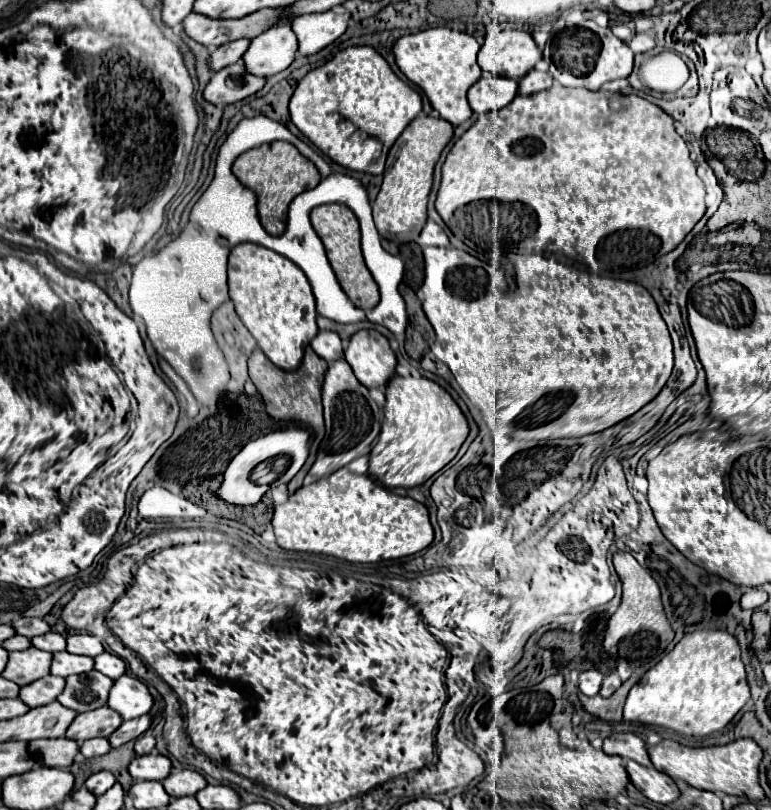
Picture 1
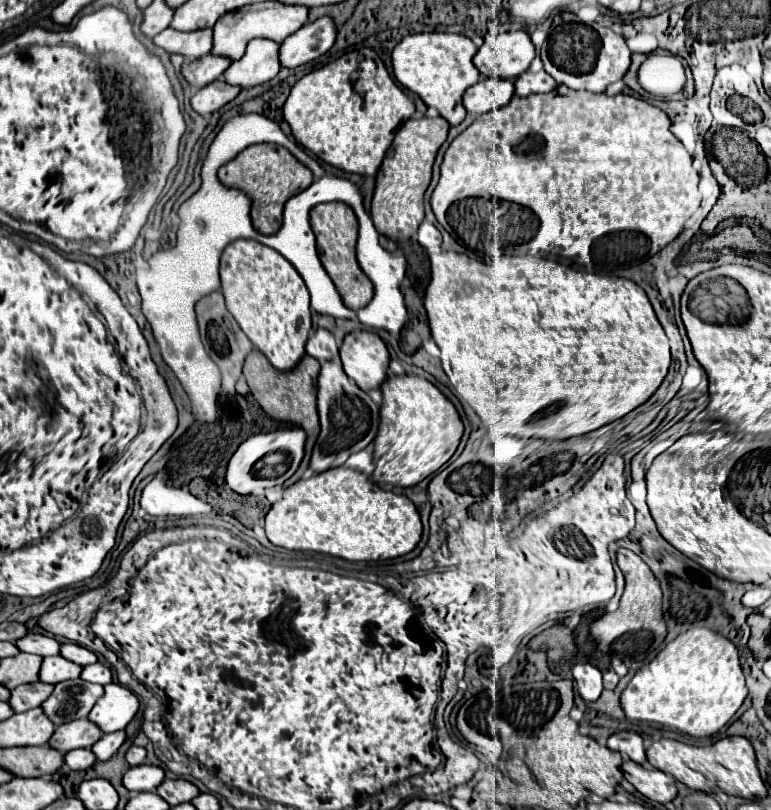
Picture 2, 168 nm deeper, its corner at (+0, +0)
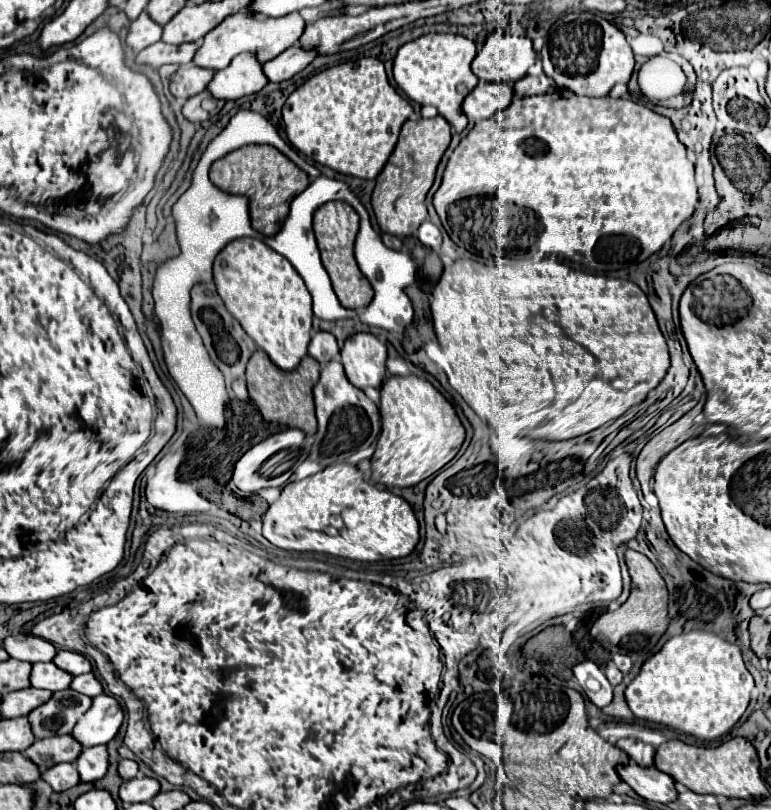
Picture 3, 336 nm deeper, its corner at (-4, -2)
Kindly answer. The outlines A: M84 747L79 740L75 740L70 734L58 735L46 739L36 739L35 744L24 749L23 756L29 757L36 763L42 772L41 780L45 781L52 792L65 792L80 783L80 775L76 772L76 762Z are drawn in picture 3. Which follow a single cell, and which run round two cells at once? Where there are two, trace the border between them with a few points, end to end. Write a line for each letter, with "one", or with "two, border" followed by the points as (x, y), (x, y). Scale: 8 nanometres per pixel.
A: two, border (75, 762), (62, 761), (47, 767), (43, 771)

